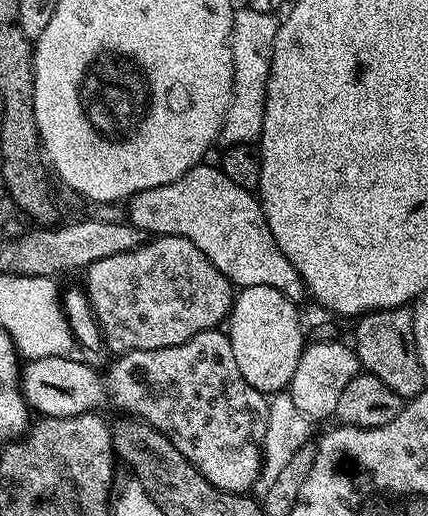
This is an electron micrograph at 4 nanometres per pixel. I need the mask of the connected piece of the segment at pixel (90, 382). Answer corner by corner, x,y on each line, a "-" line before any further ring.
212,330
210,332
202,332
201,334
197,334
193,338
189,338
189,342
181,342
181,346
169,346
168,348
162,348
161,350
133,350
132,352
125,352
119,355
116,355
114,359
110,361
110,364
106,367
105,371
102,372
100,369
94,368
91,365
87,365
83,363
83,361
79,358
74,358
70,355
65,356
46,356
45,358
37,358
36,360
27,360
26,363
22,365
21,368
21,387
23,390
23,397
27,400
28,409
32,413
38,414
40,417
52,416
53,418
69,418
70,416
76,416
77,414
85,414
86,412
99,412
103,410
103,407
108,404
111,408
120,408
119,412
126,414
128,417
138,417
140,420
148,423
149,426
155,427
157,431
160,431
161,434
165,436
169,440
169,442
173,442
174,446
205,476
206,479
209,480
215,487
219,487
223,491
235,492
235,493
250,493
252,490
251,487
254,486
258,480
261,480
263,476
263,443
265,442
265,430
267,429
267,405
269,403
268,397
264,395
264,393
258,392
253,386
249,386
249,382
245,382
245,377
241,375
241,370
237,370
237,358
233,358
233,346
231,345
231,339
227,337
226,331
223,330

